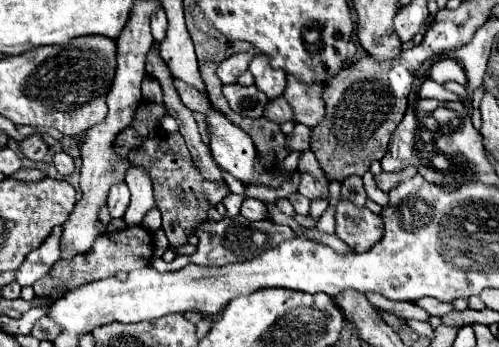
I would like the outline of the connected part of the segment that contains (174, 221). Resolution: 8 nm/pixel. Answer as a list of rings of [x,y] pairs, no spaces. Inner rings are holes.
[[[150,134],[144,140],[144,146],[140,150],[134,150],[132,154],[128,154],[130,166],[142,166],[150,174],[156,208],[162,212],[162,228],[172,248],[186,244],[188,236],[192,234],[192,228],[198,222],[206,220],[208,208],[222,202],[222,198],[228,196],[230,192],[228,186],[218,186],[204,180],[198,168],[194,166],[190,154],[184,148],[186,148],[184,140],[178,134],[164,134],[164,138]]]

